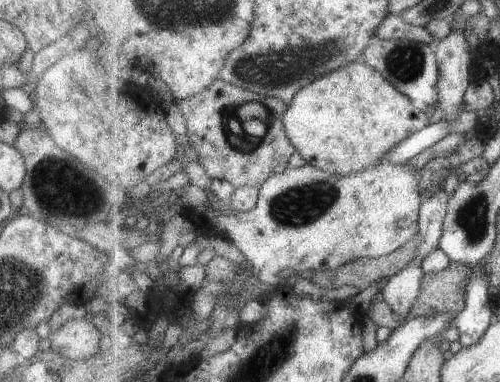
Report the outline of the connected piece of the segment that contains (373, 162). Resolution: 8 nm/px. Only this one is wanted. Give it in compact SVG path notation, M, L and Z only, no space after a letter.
M357 61L304 86L284 114L286 132L297 152L310 165L342 176L384 163L382 158L394 146L431 122L422 112L422 106L398 90L380 70Z

